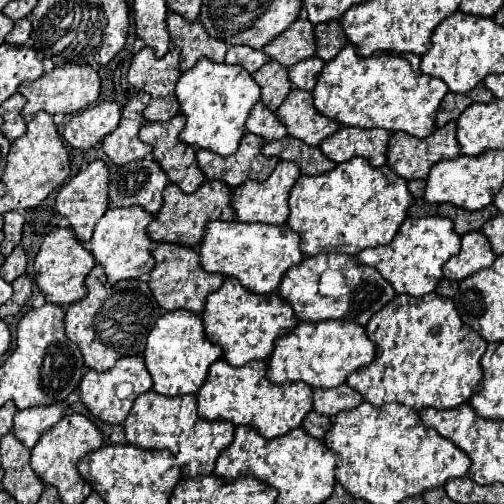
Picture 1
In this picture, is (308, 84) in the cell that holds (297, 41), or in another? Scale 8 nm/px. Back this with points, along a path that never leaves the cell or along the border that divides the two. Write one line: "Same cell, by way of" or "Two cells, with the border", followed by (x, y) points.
Two cells, with the border (288, 69), (290, 66), (294, 66), (294, 64), (307, 60), (314, 55)

